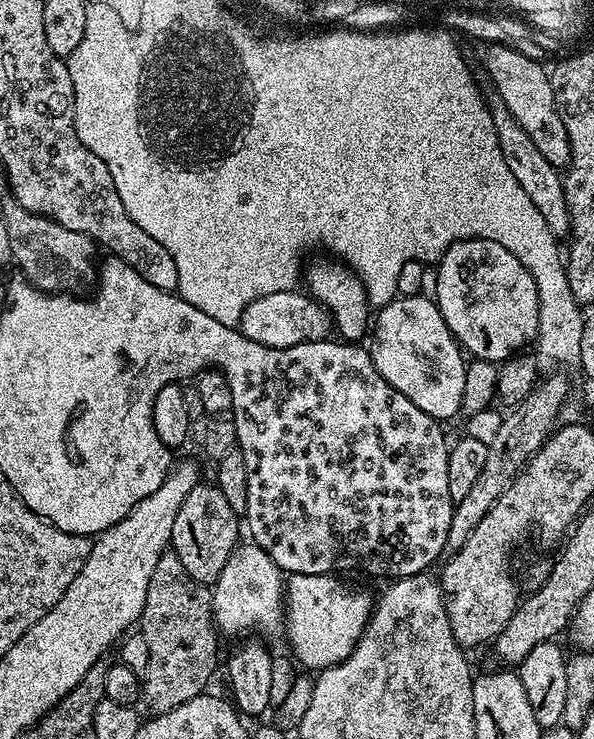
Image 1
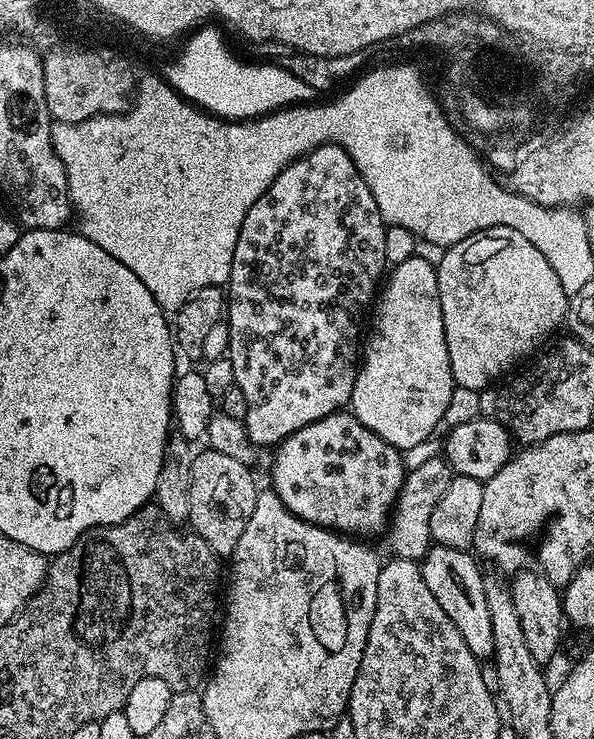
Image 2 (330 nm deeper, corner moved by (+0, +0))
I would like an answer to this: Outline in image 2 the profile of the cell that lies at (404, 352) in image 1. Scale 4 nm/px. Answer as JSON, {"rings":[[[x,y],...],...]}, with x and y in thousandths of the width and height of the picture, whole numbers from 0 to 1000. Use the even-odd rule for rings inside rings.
{"rings":[[[697,345],[684,349],[684,355],[665,359],[638,391],[636,410],[631,413],[633,434],[626,438],[628,449],[621,455],[618,451],[609,471],[609,491],[599,505],[589,543],[591,562],[675,609],[704,605],[739,576],[741,567],[754,558],[764,526],[751,452],[744,441],[734,364],[729,353],[712,352],[710,346]]]}

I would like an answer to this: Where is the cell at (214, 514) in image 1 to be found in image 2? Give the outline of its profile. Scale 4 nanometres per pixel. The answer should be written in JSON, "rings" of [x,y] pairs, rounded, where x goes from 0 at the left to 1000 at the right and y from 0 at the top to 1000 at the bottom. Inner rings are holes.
{"rings":[[[352,605],[342,610],[332,610],[323,620],[320,696],[315,708],[322,719],[332,720],[365,752],[384,755],[401,739],[401,728],[407,728],[407,717],[414,717],[414,706],[421,706],[421,696],[428,696],[434,656],[424,645],[426,635],[401,625],[401,620],[387,620],[387,614],[374,614]]]}

